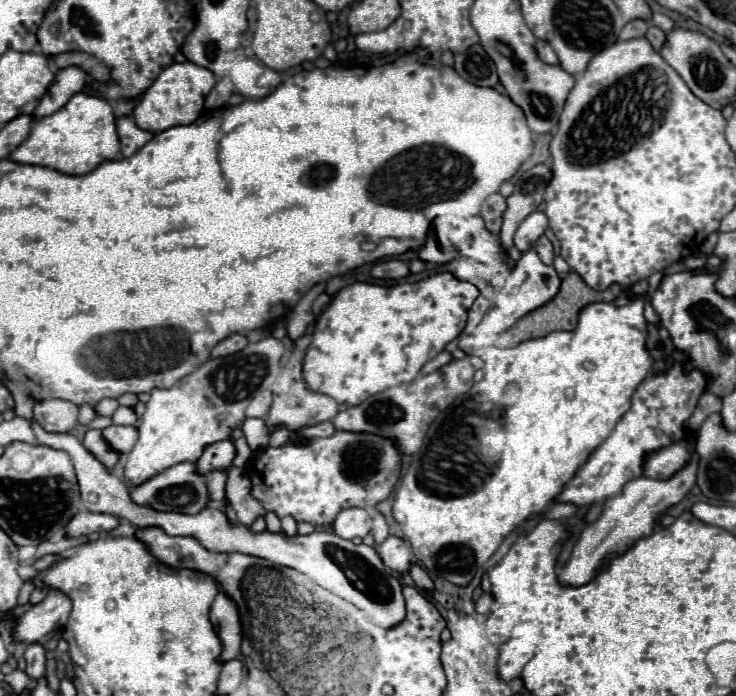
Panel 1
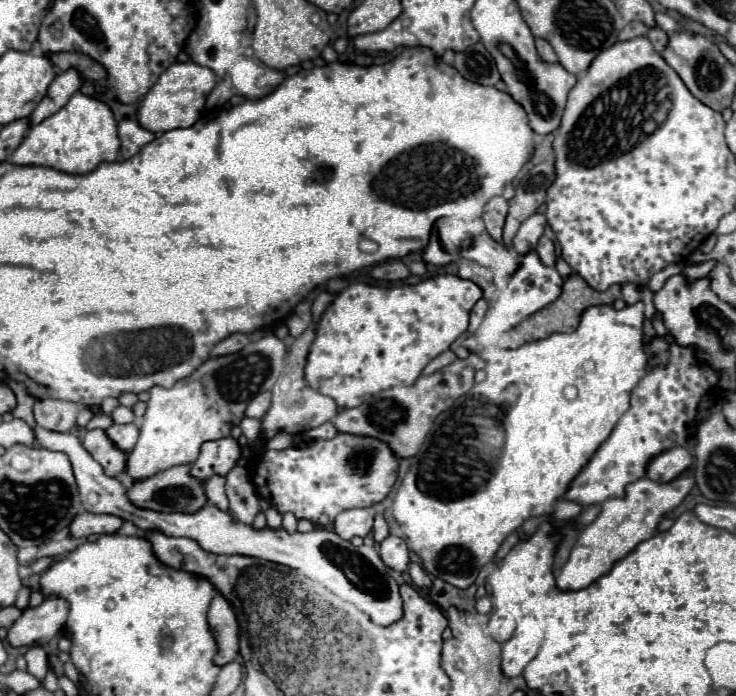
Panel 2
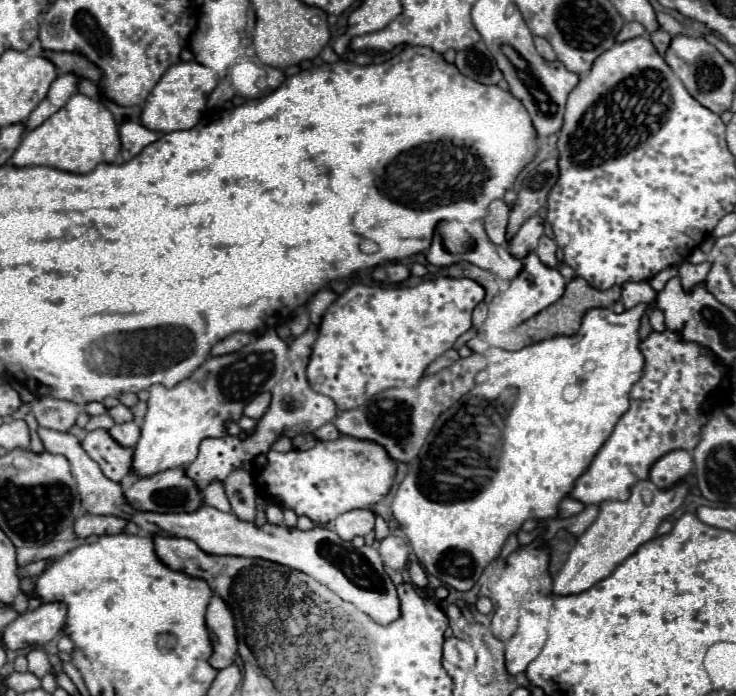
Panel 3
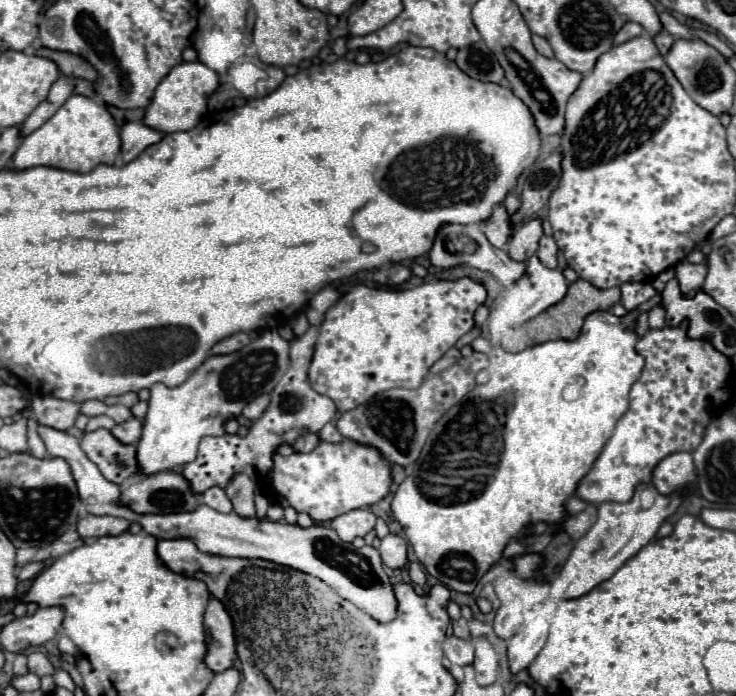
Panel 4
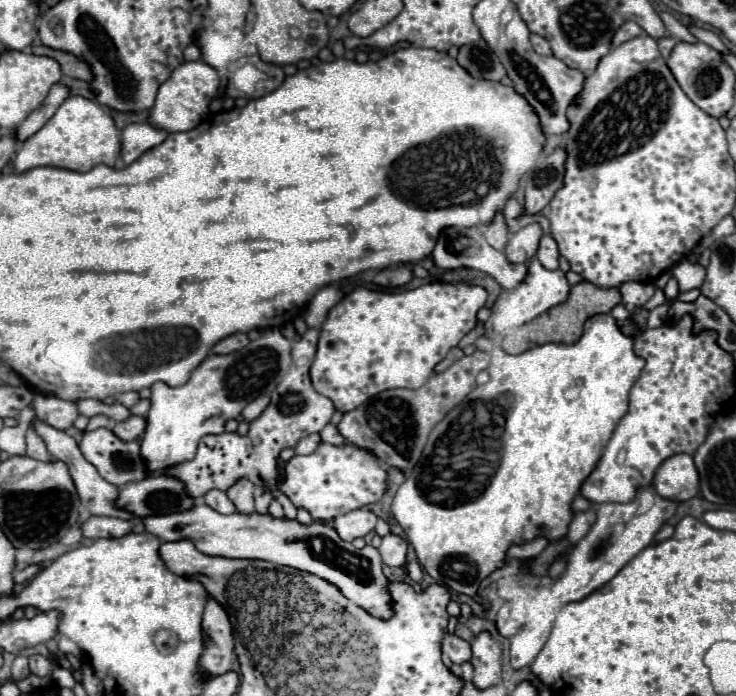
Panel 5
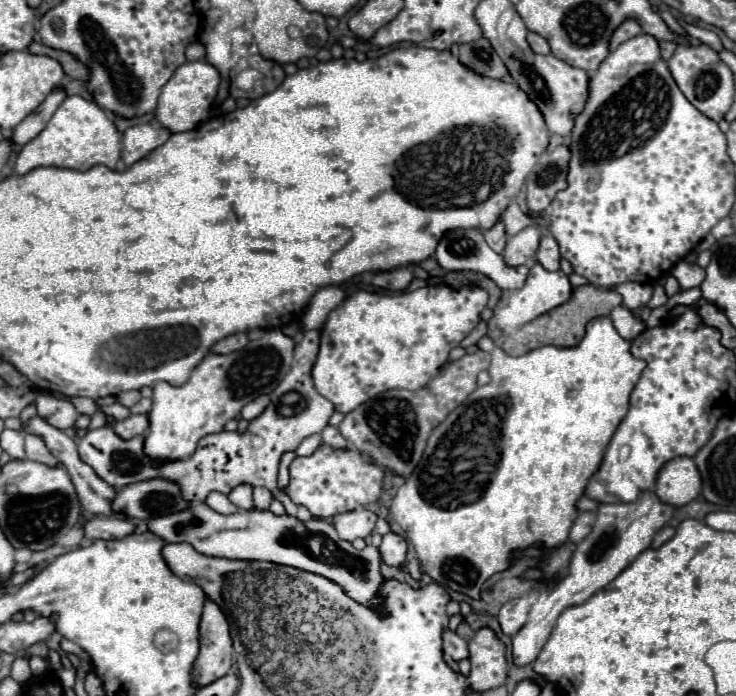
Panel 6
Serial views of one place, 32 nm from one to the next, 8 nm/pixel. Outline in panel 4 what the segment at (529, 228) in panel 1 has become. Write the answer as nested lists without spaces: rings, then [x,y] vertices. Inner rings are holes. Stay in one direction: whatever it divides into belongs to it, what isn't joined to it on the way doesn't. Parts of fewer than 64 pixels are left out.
[[[532,220],[524,226],[520,226],[508,240],[506,252],[516,262],[526,262],[530,256],[536,254],[538,240],[542,236],[542,224],[540,220]]]

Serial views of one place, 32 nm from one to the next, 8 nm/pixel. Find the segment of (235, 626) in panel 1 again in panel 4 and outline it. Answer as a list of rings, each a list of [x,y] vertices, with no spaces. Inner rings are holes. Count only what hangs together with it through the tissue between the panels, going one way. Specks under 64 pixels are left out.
[[[210,598],[206,612],[204,612],[204,626],[210,632],[208,640],[208,652],[204,656],[206,666],[212,672],[224,672],[234,666],[236,660],[236,646],[234,646],[234,628],[228,612],[224,606]]]

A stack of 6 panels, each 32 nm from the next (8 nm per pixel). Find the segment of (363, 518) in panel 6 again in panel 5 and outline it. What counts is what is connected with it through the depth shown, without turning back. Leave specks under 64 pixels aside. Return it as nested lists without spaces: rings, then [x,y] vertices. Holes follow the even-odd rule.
[[[358,508],[358,510],[352,510],[348,514],[342,514],[342,516],[336,516],[332,520],[338,536],[342,540],[348,540],[352,542],[354,538],[358,536],[366,536],[368,532],[374,530],[374,524],[376,524],[376,514],[366,510],[366,508]]]

